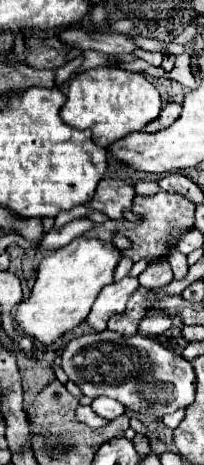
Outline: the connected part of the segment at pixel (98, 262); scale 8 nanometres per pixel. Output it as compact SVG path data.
M76 237L66 247L60 247L46 255L36 271L36 283L26 301L16 307L16 327L20 333L38 339L44 347L56 343L58 337L78 327L90 313L96 295L104 285L112 283L114 269L120 261L120 251L110 243L100 243L96 239L86 241Z

